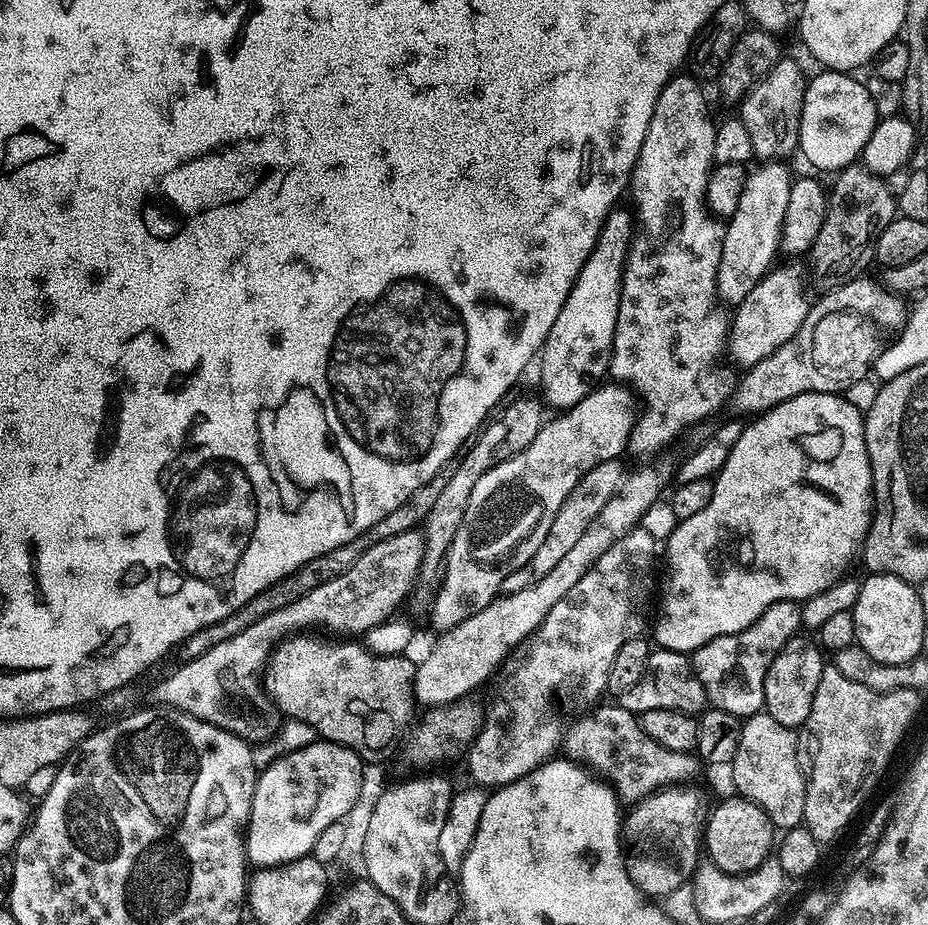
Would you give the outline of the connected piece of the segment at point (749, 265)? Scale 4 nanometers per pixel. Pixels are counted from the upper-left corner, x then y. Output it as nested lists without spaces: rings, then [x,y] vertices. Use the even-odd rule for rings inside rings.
[[[764,162],[761,168],[751,169],[746,178],[746,184],[742,190],[742,198],[738,198],[738,210],[727,217],[724,229],[724,241],[722,242],[722,258],[718,262],[718,278],[716,279],[716,291],[719,299],[725,305],[735,306],[758,286],[758,282],[773,267],[776,252],[781,251],[780,235],[782,226],[786,218],[786,206],[790,206],[790,190],[794,179],[793,173],[788,173],[787,163],[784,162]]]

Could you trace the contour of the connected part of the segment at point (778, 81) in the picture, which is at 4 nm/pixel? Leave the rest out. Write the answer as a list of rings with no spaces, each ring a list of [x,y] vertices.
[[[782,58],[739,101],[738,118],[750,133],[750,146],[760,158],[788,158],[800,147],[799,130],[802,122],[804,92],[808,80],[796,60]]]

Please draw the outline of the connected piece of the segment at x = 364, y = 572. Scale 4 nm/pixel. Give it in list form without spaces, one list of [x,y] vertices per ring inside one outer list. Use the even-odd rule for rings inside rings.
[[[411,528],[406,534],[394,534],[394,538],[386,538],[386,542],[378,542],[378,546],[370,546],[350,570],[338,574],[338,578],[330,578],[330,582],[322,582],[318,590],[310,590],[298,602],[290,602],[283,610],[274,610],[274,614],[266,614],[254,626],[250,626],[242,634],[234,634],[234,638],[226,638],[226,642],[218,642],[214,650],[206,650],[202,658],[183,661],[173,676],[168,677],[156,690],[156,696],[161,705],[169,708],[177,708],[202,722],[210,722],[230,734],[240,736],[243,740],[256,742],[261,739],[260,731],[264,724],[260,721],[260,712],[248,693],[248,687],[252,684],[252,675],[259,673],[265,667],[272,649],[289,634],[297,633],[299,630],[310,630],[314,624],[321,624],[329,628],[329,633],[343,634],[348,638],[356,638],[365,634],[374,627],[378,627],[396,611],[395,608],[408,596],[408,591],[420,580],[420,567],[424,561],[424,535],[423,531]]]

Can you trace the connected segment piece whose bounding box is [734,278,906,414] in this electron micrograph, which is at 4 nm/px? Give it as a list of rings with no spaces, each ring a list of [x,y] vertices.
[[[864,279],[845,280],[828,290],[817,304],[815,301],[798,334],[786,346],[778,346],[770,358],[762,358],[762,362],[751,365],[745,371],[748,373],[739,377],[734,404],[744,412],[759,414],[803,392],[842,394],[854,382],[865,379],[880,351],[903,327],[906,304],[874,280]]]

